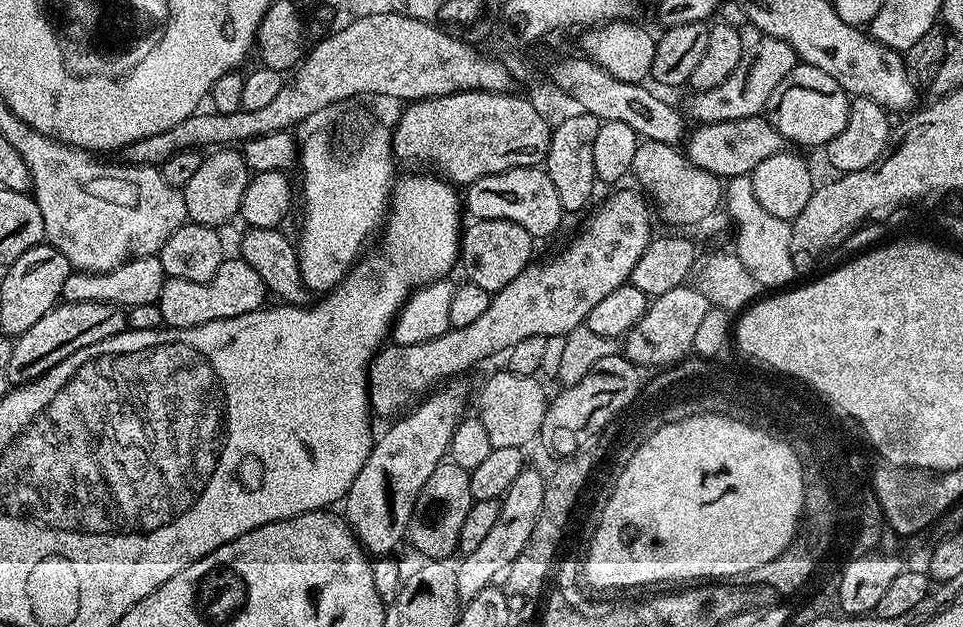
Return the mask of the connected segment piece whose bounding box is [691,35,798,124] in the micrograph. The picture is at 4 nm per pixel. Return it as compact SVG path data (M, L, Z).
M761 35L745 47L738 67L730 73L730 78L722 82L722 86L714 86L714 90L697 92L691 98L693 121L701 124L710 122L730 122L738 118L759 116L767 109L770 94L790 70L797 66L796 52L786 42L773 36Z

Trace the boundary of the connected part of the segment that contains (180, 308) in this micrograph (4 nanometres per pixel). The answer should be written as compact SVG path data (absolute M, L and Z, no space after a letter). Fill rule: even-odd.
M225 258L210 282L186 282L186 278L167 277L158 303L167 327L189 328L222 318L238 318L238 314L250 314L265 307L264 296L266 289L254 266L239 258Z

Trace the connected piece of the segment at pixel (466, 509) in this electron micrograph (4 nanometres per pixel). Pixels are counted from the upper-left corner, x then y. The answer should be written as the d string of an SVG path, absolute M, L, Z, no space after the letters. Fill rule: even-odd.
M450 462L440 464L430 478L426 478L426 486L416 499L412 511L412 521L408 523L407 539L417 553L429 560L446 560L460 547L462 522L466 522L466 514L470 514L470 506L474 503L470 494L470 478L462 466L454 466Z

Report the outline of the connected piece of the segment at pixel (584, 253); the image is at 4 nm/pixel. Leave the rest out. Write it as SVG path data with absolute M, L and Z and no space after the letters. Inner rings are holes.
M635 187L623 188L595 205L596 213L557 256L541 264L528 264L514 282L492 293L486 314L481 314L471 326L449 328L441 336L417 344L385 343L368 368L368 403L373 413L377 417L399 417L402 410L419 401L429 390L441 382L463 377L460 376L463 372L470 371L487 356L507 353L526 338L564 338L583 325L590 310L594 310L602 298L631 281L642 250L654 239L654 212L649 201Z

